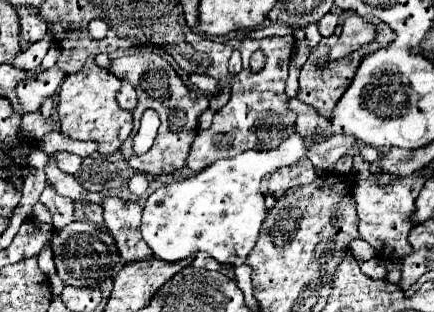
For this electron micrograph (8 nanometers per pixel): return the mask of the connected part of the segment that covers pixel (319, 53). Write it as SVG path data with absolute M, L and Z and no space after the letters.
M377 22L375 26L377 26L379 34L377 34L377 40L375 40L373 44L369 44L369 46L365 46L363 50L359 50L359 52L347 56L345 60L327 62L327 66L317 68L319 62L329 54L329 48L337 42L337 36L321 38L321 42L311 50L307 62L305 62L303 68L301 68L301 76L299 76L299 88L301 88L301 90L299 90L299 96L297 96L297 98L299 98L301 102L313 106L313 108L317 110L317 114L321 114L321 116L325 116L325 118L333 118L333 108L335 108L335 104L339 102L339 98L343 96L343 92L347 90L347 86L353 82L353 76L355 76L355 72L357 72L357 68L359 68L363 56L367 56L369 52L377 52L379 48L385 48L385 46L389 46L389 44L395 40L395 32L393 32L385 22Z

